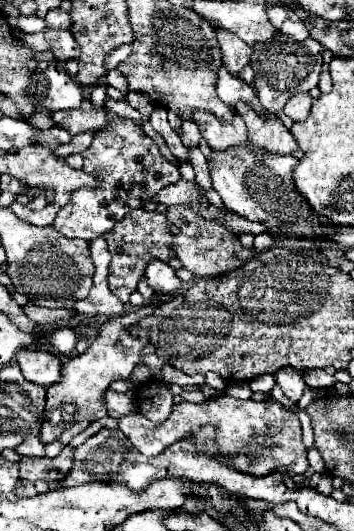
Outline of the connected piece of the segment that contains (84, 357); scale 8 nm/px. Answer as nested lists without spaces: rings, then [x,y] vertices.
[[[138,308],[136,312],[108,318],[102,324],[100,334],[92,342],[92,346],[84,354],[78,354],[64,362],[62,380],[58,384],[54,384],[54,388],[48,388],[48,394],[46,394],[44,424],[42,424],[42,432],[40,432],[42,444],[54,442],[56,438],[60,438],[60,434],[70,424],[74,424],[78,420],[84,420],[84,418],[100,420],[106,416],[106,402],[104,402],[106,390],[115,380],[128,379],[134,366],[140,360],[140,350],[148,344],[146,338],[130,336],[124,332],[124,328],[128,324],[136,324],[144,316],[146,316],[144,308]]]

